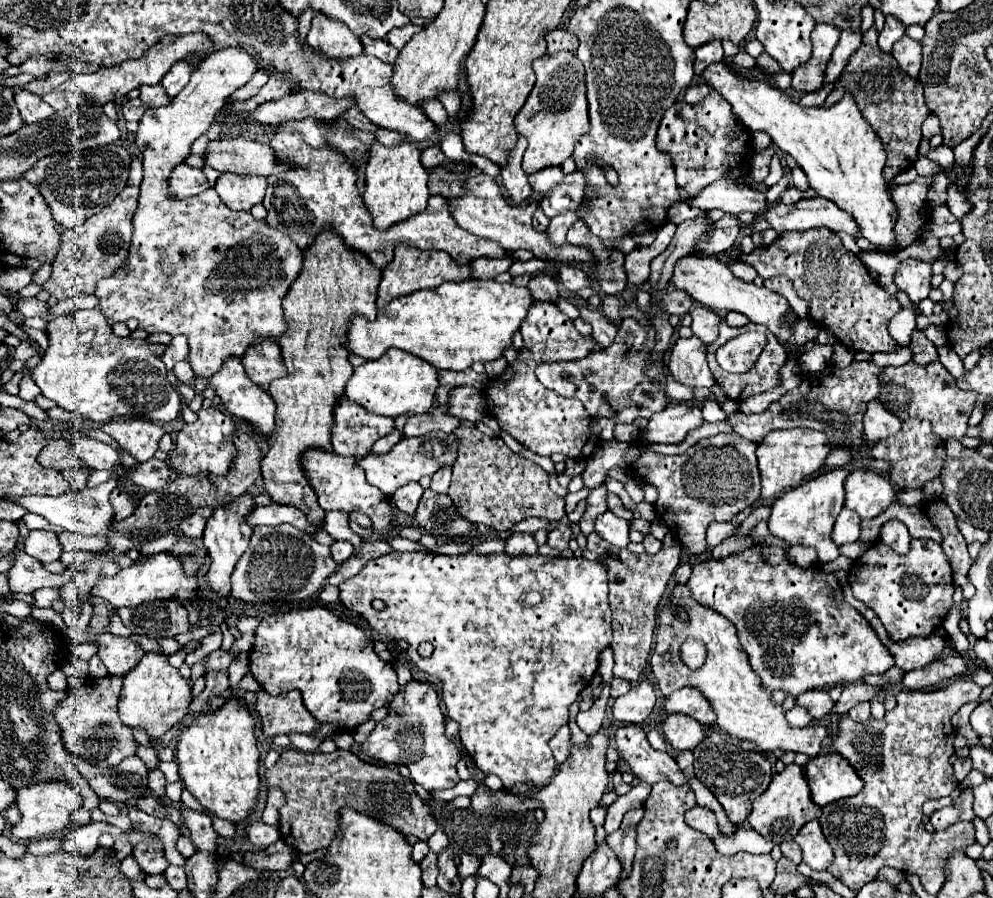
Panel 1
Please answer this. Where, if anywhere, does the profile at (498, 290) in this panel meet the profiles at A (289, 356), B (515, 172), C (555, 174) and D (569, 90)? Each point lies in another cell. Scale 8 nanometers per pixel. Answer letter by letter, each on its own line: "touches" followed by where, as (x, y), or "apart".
A: touches (350, 327)
B: apart
C: apart
D: apart

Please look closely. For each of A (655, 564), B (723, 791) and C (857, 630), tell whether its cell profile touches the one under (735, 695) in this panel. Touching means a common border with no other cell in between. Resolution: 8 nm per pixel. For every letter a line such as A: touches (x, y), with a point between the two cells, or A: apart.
A: touches (653, 642)
B: touches (728, 734)
C: touches (736, 635)

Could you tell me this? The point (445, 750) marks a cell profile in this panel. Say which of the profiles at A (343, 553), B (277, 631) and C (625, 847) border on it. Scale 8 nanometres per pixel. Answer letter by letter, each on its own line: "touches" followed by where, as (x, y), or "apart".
A: apart
B: touches (394, 696)
C: apart

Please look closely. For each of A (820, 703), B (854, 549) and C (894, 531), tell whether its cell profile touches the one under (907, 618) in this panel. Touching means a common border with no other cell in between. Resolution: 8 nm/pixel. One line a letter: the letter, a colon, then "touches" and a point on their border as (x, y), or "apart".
A: apart
B: touches (863, 553)
C: touches (894, 550)

